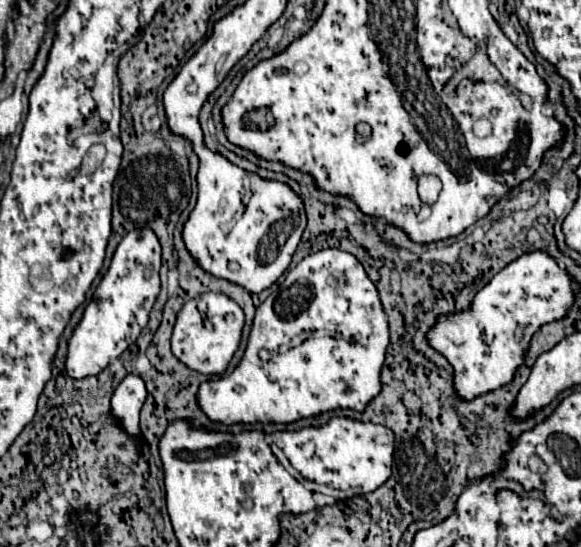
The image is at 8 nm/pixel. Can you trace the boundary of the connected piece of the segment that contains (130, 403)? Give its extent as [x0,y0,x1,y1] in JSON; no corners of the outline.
[112,375,146,435]

